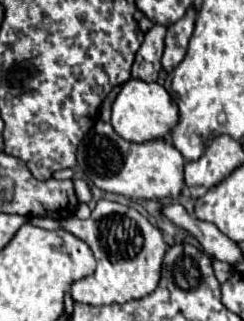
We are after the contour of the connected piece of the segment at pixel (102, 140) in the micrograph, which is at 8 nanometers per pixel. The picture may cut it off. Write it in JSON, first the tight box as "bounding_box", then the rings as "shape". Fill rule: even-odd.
{"bounding_box":[77,120,185,200],"shape":[[[99,120],[77,148],[77,166],[101,190],[123,194],[131,200],[177,200],[185,188],[185,158],[169,140],[151,140],[133,144],[115,134],[109,122]]]}

